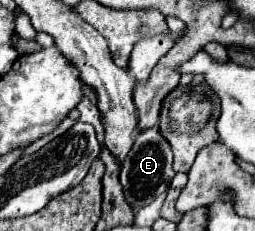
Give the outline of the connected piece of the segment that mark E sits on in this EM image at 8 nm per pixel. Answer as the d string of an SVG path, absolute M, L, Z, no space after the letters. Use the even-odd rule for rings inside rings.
M152 126L148 130L138 130L132 150L128 152L128 158L122 162L120 170L120 184L124 186L124 198L132 208L148 206L156 196L160 196L174 178L172 170L172 152L168 146L168 140L162 136L158 126Z

